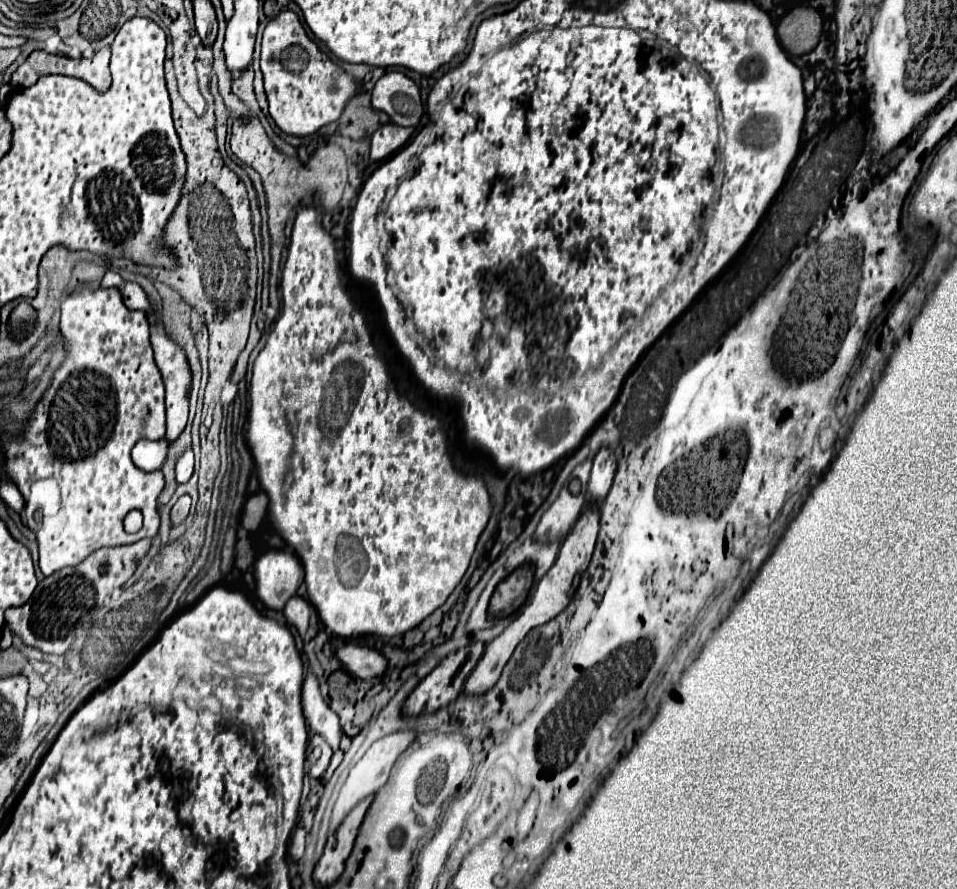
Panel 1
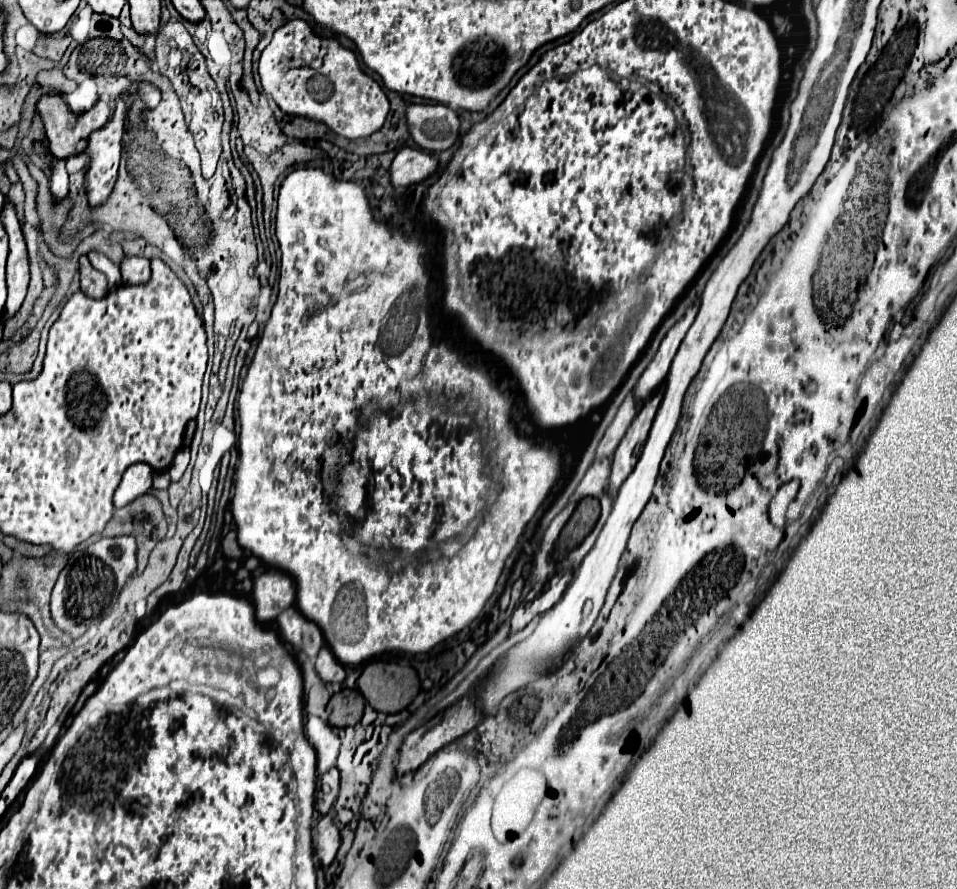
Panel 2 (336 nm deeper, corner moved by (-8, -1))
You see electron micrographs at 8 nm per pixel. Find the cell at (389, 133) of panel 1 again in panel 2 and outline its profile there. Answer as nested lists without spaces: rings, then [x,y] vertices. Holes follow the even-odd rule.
[[[403,146],[393,164],[391,164],[391,184],[397,186],[409,186],[413,182],[419,182],[423,178],[427,178],[431,172],[435,172],[437,162],[423,150],[411,148],[411,146]]]

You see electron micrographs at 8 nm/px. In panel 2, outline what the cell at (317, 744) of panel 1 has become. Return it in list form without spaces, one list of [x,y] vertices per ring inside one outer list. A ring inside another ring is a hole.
[[[331,768],[323,776],[319,776],[319,780],[317,780],[315,802],[317,802],[317,810],[321,814],[327,814],[331,810],[331,806],[337,800],[337,792],[339,792],[339,770]]]

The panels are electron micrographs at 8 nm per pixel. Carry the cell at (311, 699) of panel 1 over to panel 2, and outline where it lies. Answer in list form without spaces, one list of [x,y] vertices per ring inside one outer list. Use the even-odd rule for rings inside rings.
[[[309,716],[305,724],[305,734],[317,752],[317,772],[321,774],[335,766],[339,754],[339,736],[333,732],[333,728],[325,720]]]

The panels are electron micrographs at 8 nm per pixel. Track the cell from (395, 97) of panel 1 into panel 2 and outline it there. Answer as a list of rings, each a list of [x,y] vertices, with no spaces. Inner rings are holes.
[[[407,104],[407,128],[423,150],[447,150],[459,140],[459,118],[443,104]]]

